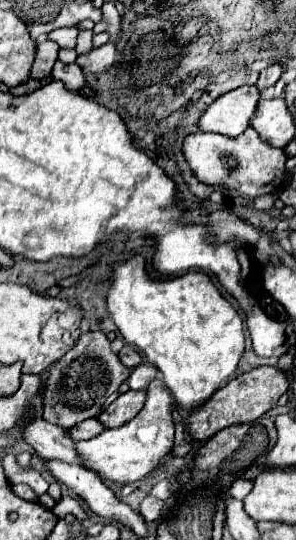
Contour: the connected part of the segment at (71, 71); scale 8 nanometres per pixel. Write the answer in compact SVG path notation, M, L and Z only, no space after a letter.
M58 61L52 69L52 79L56 81L62 81L66 85L66 89L70 91L80 91L84 85L86 85L86 77L84 77L84 71L72 63L72 65L66 65L62 61Z

